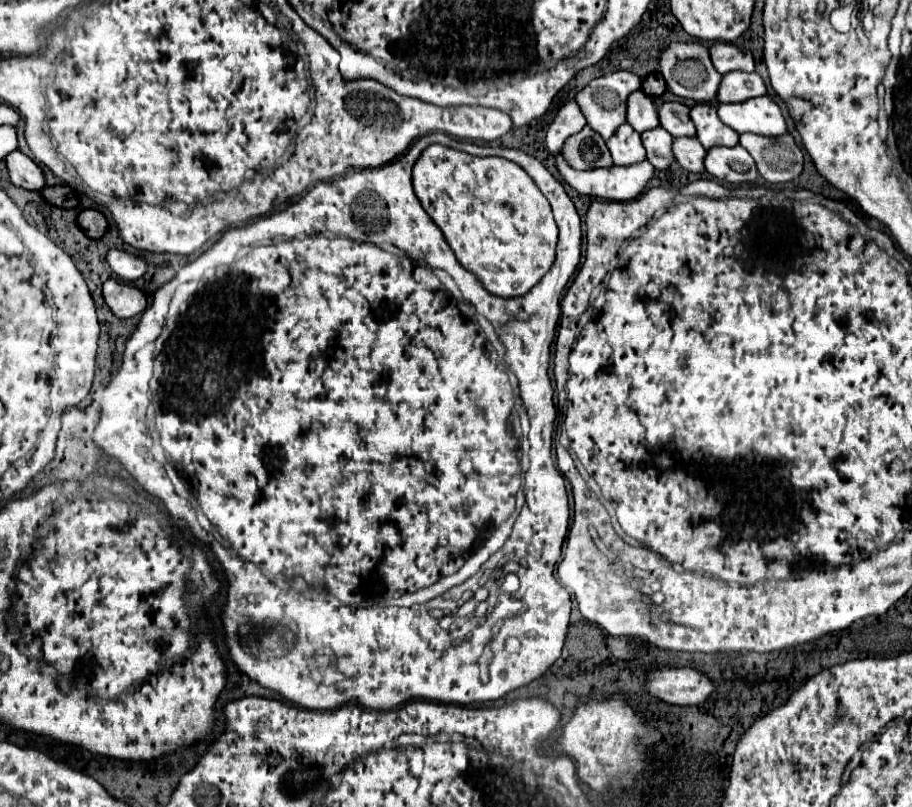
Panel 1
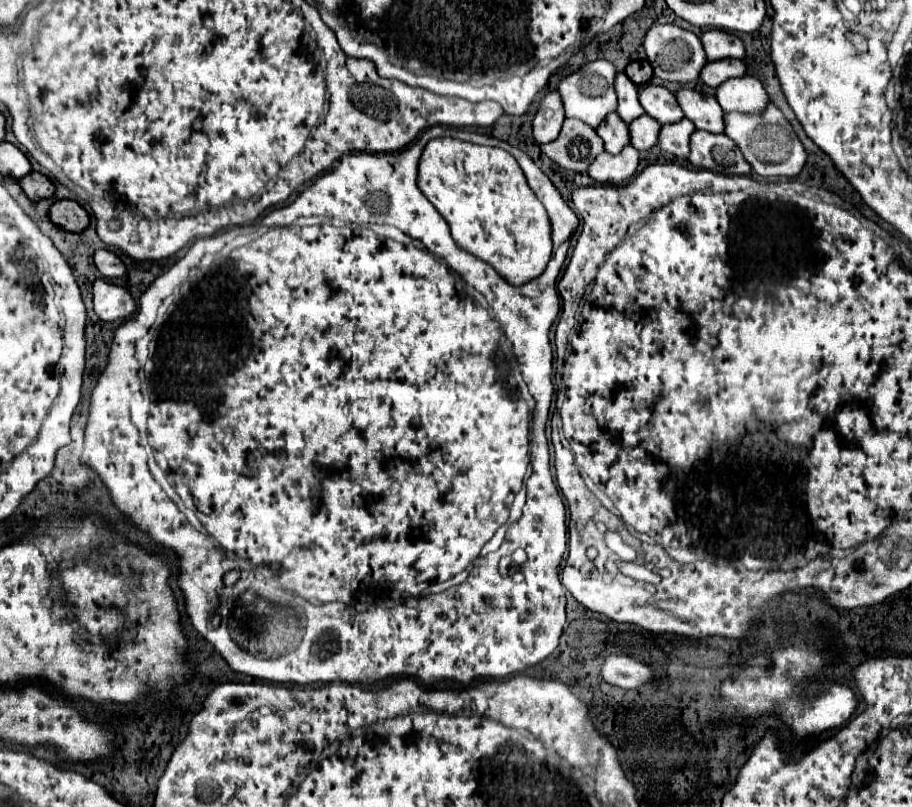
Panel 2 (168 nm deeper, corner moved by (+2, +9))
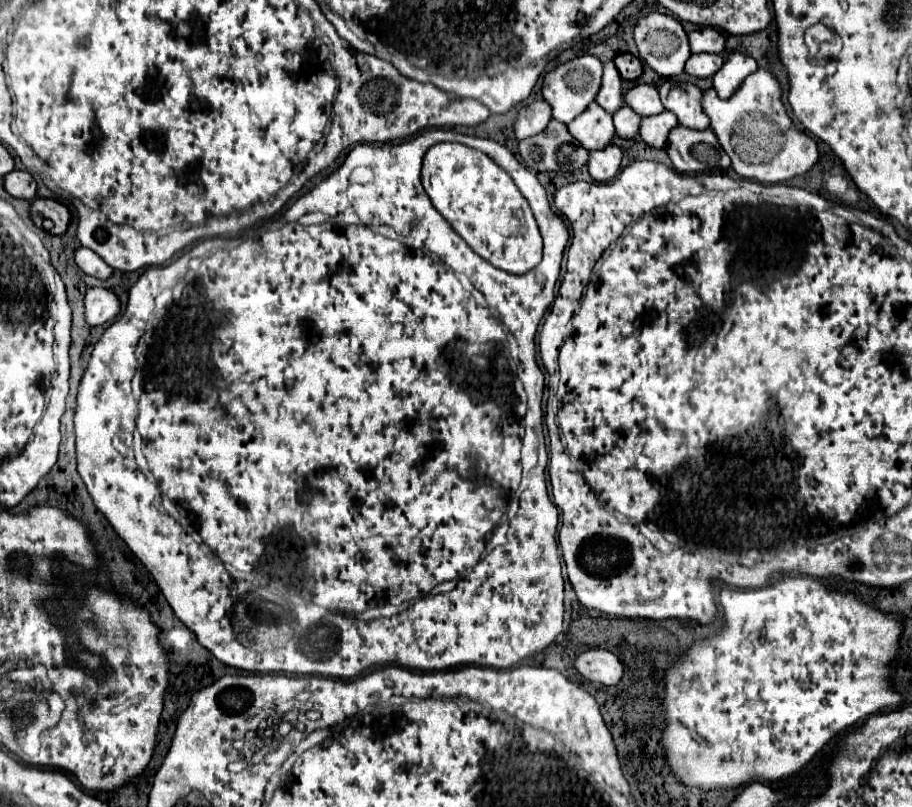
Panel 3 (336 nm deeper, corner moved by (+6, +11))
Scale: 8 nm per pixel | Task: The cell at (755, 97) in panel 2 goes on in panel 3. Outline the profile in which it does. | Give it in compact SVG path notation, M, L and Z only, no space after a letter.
M730 53L720 67L720 71L712 77L714 89L718 91L720 99L728 99L740 85L742 81L758 69L756 61L744 53Z

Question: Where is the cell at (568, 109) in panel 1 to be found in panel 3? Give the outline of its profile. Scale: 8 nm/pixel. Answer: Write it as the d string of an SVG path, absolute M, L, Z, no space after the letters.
M542 99L532 101L518 111L516 121L514 121L514 135L518 137L518 141L532 137L538 131L544 131L544 127L548 125L550 119L552 119L550 105L544 103Z

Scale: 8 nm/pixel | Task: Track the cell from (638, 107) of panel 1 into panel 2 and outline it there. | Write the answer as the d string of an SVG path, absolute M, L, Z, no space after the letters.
M616 75L616 93L618 93L618 115L626 121L632 123L636 117L644 115L644 107L640 105L640 93L638 87L624 75Z

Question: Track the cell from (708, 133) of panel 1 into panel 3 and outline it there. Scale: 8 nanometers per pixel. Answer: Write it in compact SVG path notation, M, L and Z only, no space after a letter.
M664 81L658 85L658 93L664 109L678 117L678 125L688 129L706 129L710 125L706 113L702 111L702 91L692 83Z

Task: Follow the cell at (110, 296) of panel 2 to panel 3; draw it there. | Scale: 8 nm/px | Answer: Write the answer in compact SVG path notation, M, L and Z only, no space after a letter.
M94 287L94 289L86 291L84 317L86 317L88 325L92 325L92 327L104 325L108 321L114 321L118 313L120 313L120 301L110 289Z

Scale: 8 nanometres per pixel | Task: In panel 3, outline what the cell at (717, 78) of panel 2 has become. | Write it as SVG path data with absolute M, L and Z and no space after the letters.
M698 53L698 55L690 55L684 71L692 77L712 77L720 65L724 63L724 59L720 55L712 55L712 53Z

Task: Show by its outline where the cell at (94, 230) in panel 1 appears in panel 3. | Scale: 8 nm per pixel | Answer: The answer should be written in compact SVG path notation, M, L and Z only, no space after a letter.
M36 197L34 203L30 205L30 217L34 221L36 227L42 227L44 219L52 219L54 227L52 227L52 235L64 235L70 223L70 211L66 205L62 205L56 199L40 199Z

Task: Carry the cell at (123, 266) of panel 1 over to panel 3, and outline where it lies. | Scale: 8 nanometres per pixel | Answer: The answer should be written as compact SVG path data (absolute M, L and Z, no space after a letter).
M78 247L74 251L74 261L80 267L80 271L86 275L92 275L98 279L108 279L112 275L112 267L108 267L94 251L86 247Z

